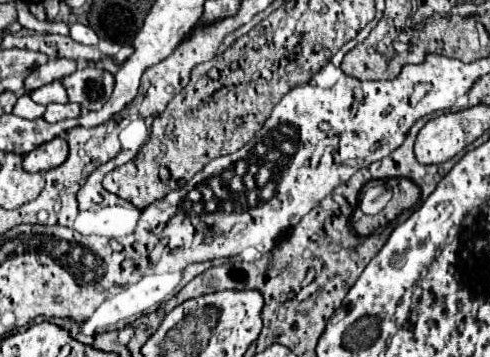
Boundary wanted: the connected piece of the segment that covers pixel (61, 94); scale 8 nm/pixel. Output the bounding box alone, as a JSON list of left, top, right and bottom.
[29,80,67,106]

